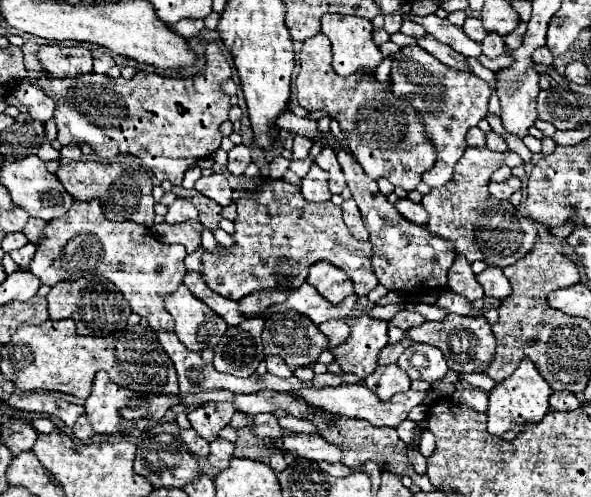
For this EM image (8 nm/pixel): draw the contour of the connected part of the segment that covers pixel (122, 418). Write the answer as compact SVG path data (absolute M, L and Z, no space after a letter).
M98 371L92 383L92 393L86 399L86 417L94 429L94 433L106 433L106 435L116 435L122 433L124 429L148 429L154 427L166 411L180 401L180 395L138 395L126 387L120 387L108 379L104 371Z

